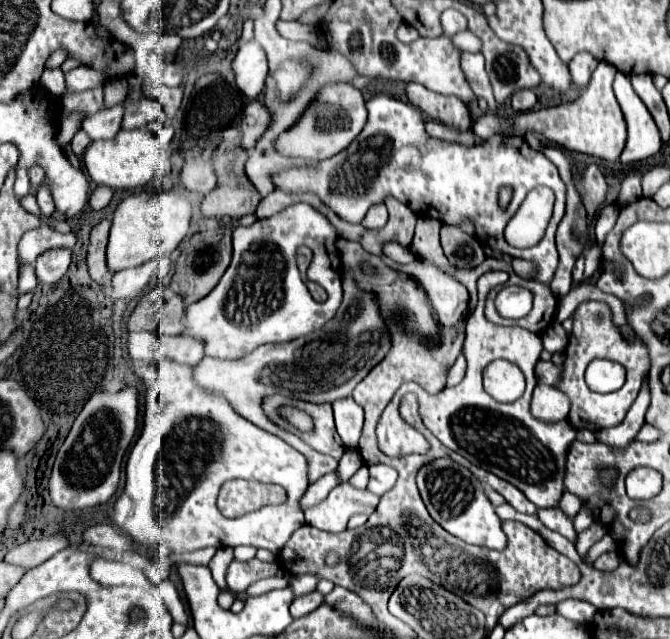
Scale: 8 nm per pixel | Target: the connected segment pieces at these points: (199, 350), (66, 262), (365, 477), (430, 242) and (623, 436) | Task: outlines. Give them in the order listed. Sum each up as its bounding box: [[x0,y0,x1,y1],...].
[[161,335,205,367],[37,249,71,285],[351,465,369,489],[411,217,449,267],[597,381,649,447]]

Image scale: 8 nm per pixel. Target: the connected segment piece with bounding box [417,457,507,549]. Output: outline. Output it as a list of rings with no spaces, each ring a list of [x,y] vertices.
[[[441,457],[425,463],[417,471],[417,487],[429,515],[451,535],[463,539],[471,545],[487,545],[487,539],[495,539],[495,549],[505,547],[505,535],[501,531],[501,521],[493,511],[493,505],[483,493],[479,479],[459,463],[449,457]]]

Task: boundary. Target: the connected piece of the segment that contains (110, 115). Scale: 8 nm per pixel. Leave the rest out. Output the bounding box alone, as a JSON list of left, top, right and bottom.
[83,103,125,141]

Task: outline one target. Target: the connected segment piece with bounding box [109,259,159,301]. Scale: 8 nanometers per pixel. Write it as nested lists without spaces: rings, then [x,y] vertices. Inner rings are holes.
[[[153,259],[153,261],[145,263],[145,265],[139,265],[139,267],[133,267],[133,269],[125,269],[121,273],[117,273],[113,277],[113,281],[111,281],[111,285],[113,285],[113,289],[109,291],[111,299],[113,301],[127,299],[127,297],[131,297],[133,291],[147,287],[151,283],[153,275],[157,273],[157,267],[159,267],[159,261]]]

